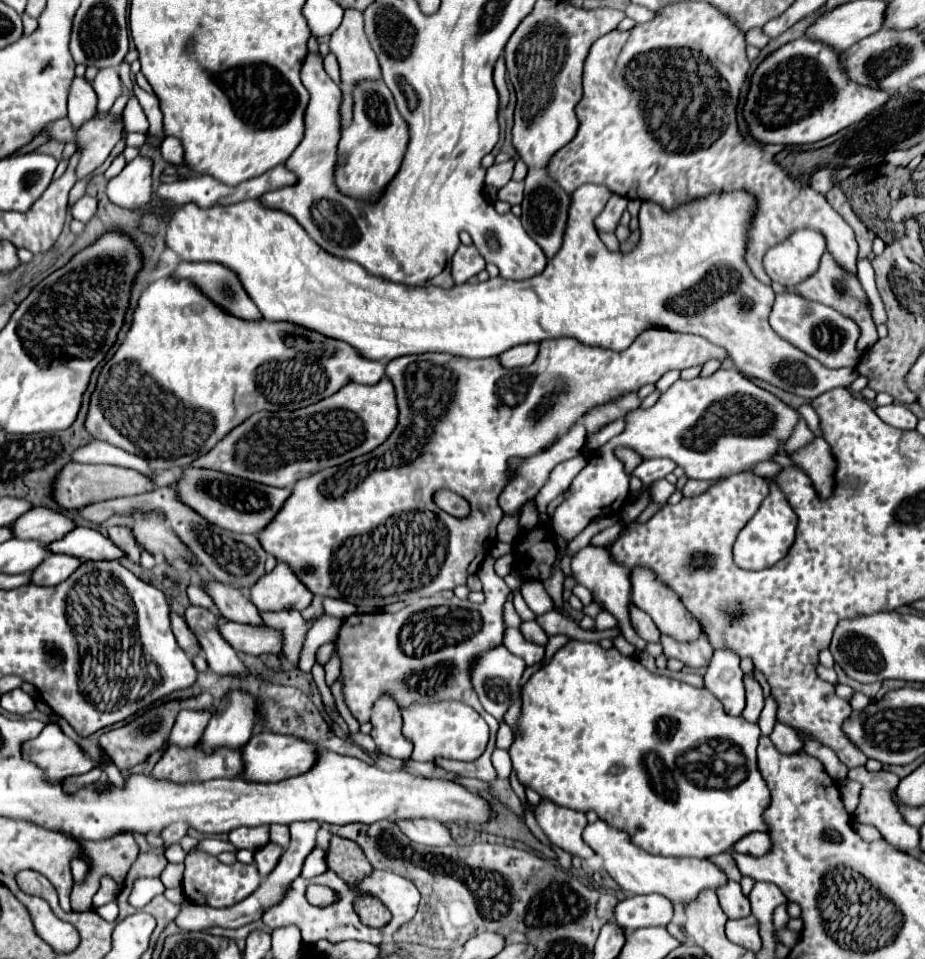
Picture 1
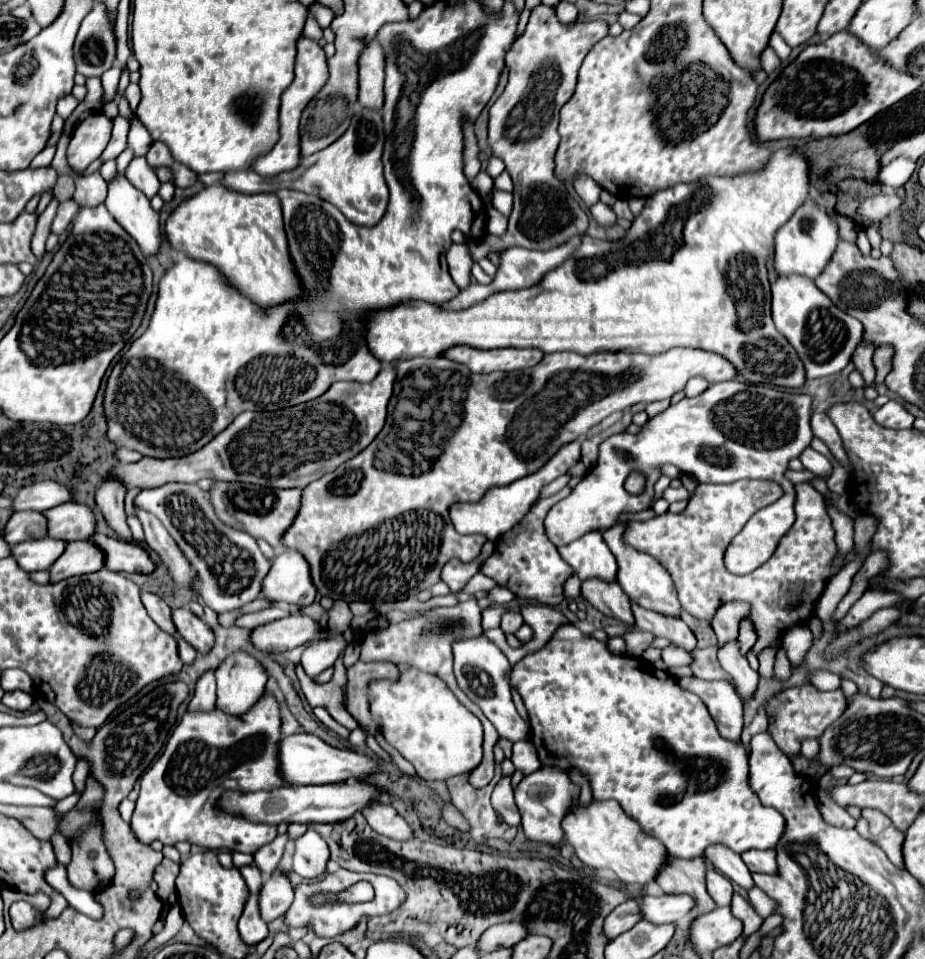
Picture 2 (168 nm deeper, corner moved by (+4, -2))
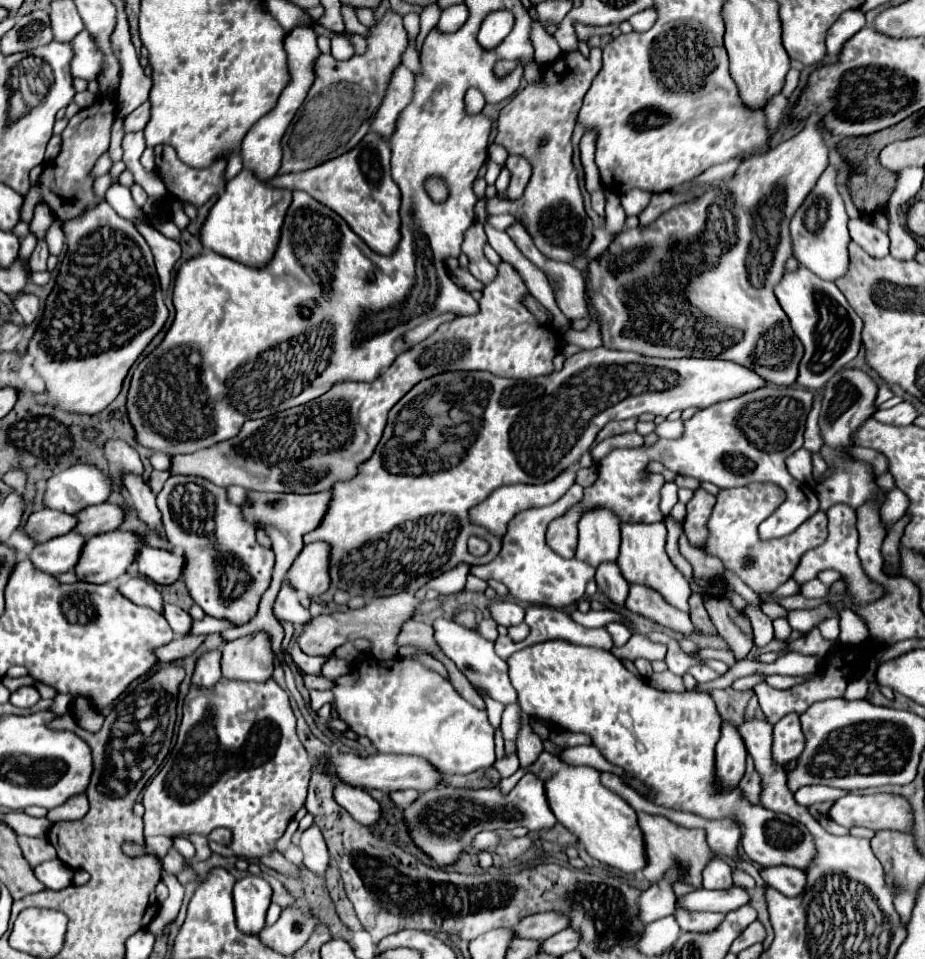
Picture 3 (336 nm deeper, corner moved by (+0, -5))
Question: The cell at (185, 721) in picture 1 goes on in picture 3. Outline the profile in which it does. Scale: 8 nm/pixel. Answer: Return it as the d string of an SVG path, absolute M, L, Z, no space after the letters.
M213 650L213 652L203 654L203 656L197 660L195 674L193 674L193 684L199 686L199 688L215 686L215 684L219 682L219 678L221 678L219 660L221 660L221 650Z

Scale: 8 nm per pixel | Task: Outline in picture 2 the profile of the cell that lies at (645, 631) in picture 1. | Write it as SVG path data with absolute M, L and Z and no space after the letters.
M585 579L581 585L581 595L607 617L615 617L627 625L635 623L629 597L623 593L617 581L603 583L603 579Z

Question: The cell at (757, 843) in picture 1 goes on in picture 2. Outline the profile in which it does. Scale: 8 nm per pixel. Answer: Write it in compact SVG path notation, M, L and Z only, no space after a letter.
M769 849L769 851L745 851L741 857L751 873L769 873L769 875L777 873L777 859L775 859L773 849Z

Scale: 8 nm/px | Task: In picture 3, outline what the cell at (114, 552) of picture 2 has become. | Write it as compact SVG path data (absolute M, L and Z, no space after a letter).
M141 546L135 558L139 574L157 582L157 584L173 584L181 578L183 558L175 556L167 550L157 550L151 546Z

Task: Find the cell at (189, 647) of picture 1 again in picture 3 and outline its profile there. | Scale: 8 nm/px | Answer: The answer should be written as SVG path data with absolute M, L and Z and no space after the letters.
M131 578L129 582L119 586L119 592L139 606L147 606L159 614L163 614L163 598L155 590L155 586L145 578Z

